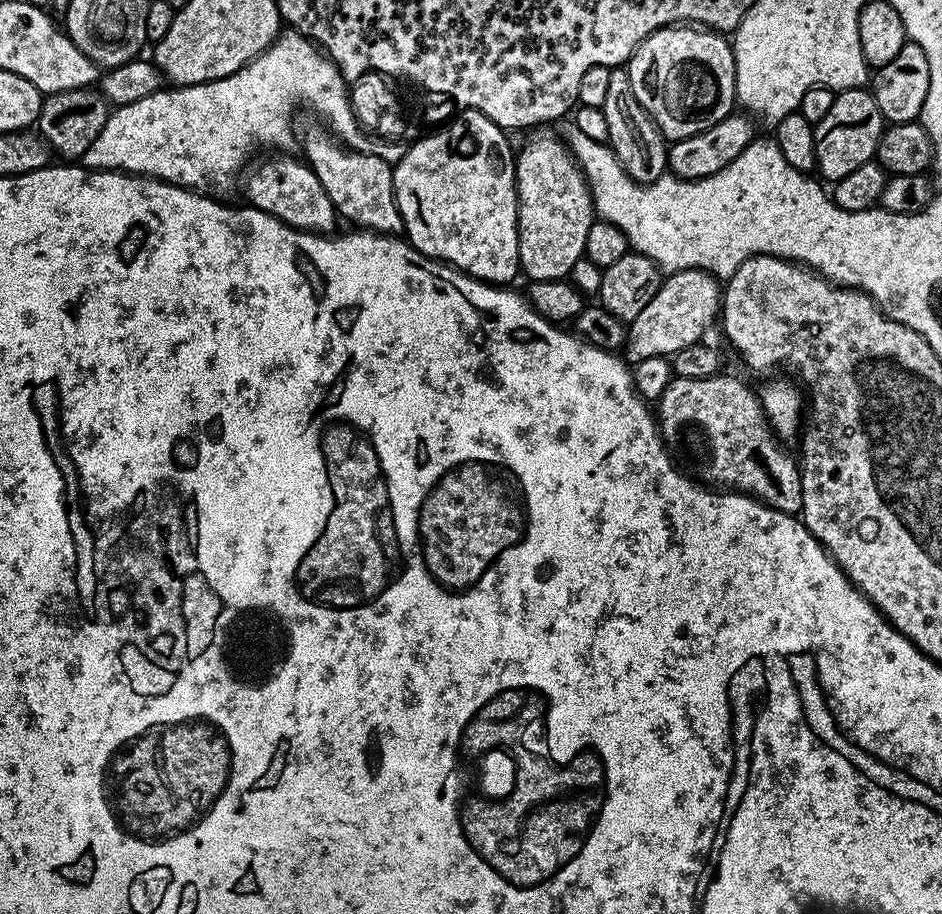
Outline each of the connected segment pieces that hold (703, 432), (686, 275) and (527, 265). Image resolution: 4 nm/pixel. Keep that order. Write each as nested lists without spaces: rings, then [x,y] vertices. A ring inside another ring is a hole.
[[[727,374],[708,380],[676,376],[660,395],[654,412],[661,436],[692,463],[697,481],[716,490],[743,492],[779,512],[802,513],[797,457],[780,448],[755,387]]]
[[[687,268],[681,272],[674,272],[665,275],[660,281],[658,294],[646,302],[645,308],[638,313],[638,318],[634,318],[627,325],[628,338],[626,341],[627,359],[635,362],[642,358],[654,358],[655,356],[667,356],[669,358],[676,355],[678,350],[686,350],[686,346],[694,346],[705,339],[708,327],[712,323],[717,323],[722,312],[722,284],[711,272],[704,271],[703,268]]]
[[[536,130],[524,144],[524,149],[515,153],[516,161],[516,217],[518,218],[518,258],[520,271],[529,281],[563,280],[571,277],[574,262],[585,259],[586,234],[594,222],[592,190],[583,170],[576,163],[567,143],[560,140],[552,130]]]

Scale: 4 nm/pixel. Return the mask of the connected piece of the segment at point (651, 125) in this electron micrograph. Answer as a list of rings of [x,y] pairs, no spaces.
[[[617,66],[612,69],[603,110],[608,127],[606,143],[618,158],[622,170],[626,170],[626,174],[634,178],[634,182],[642,185],[662,178],[668,172],[670,144],[660,133],[658,126],[650,118],[650,114],[646,114],[642,102],[634,98],[634,86],[630,86],[627,67]]]

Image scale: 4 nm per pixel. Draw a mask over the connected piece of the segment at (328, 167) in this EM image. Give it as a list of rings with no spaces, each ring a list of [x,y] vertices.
[[[323,123],[320,124],[312,124],[305,130],[302,156],[314,174],[318,174],[318,182],[322,182],[326,194],[330,194],[330,202],[334,202],[337,213],[369,232],[403,233],[404,219],[396,205],[392,181],[393,165],[380,156],[345,146],[335,135],[326,131]]]

